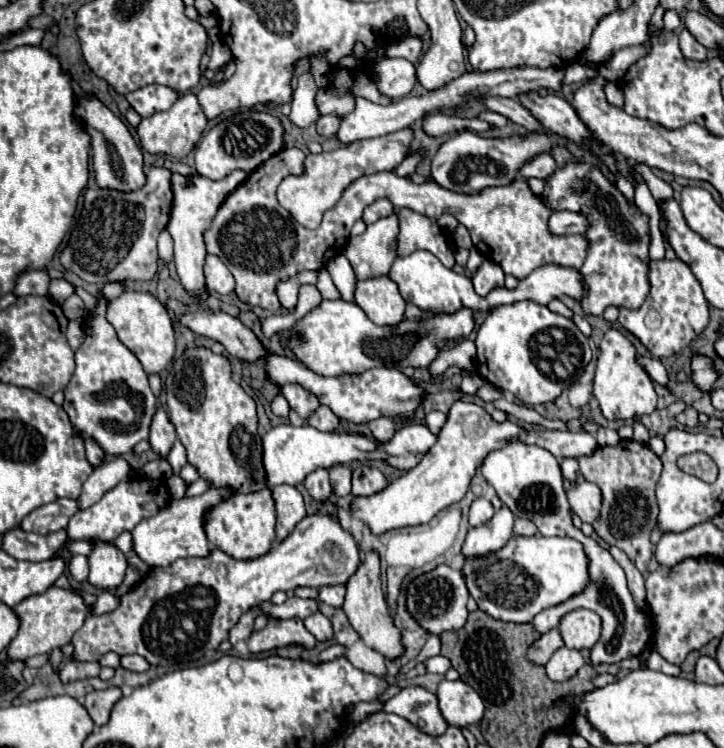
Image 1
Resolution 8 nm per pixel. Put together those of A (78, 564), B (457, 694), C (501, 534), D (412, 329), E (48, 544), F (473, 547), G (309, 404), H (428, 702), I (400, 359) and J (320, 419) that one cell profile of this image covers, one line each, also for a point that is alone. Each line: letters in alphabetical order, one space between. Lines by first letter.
A
B
C F
D I
E
G
H
J

